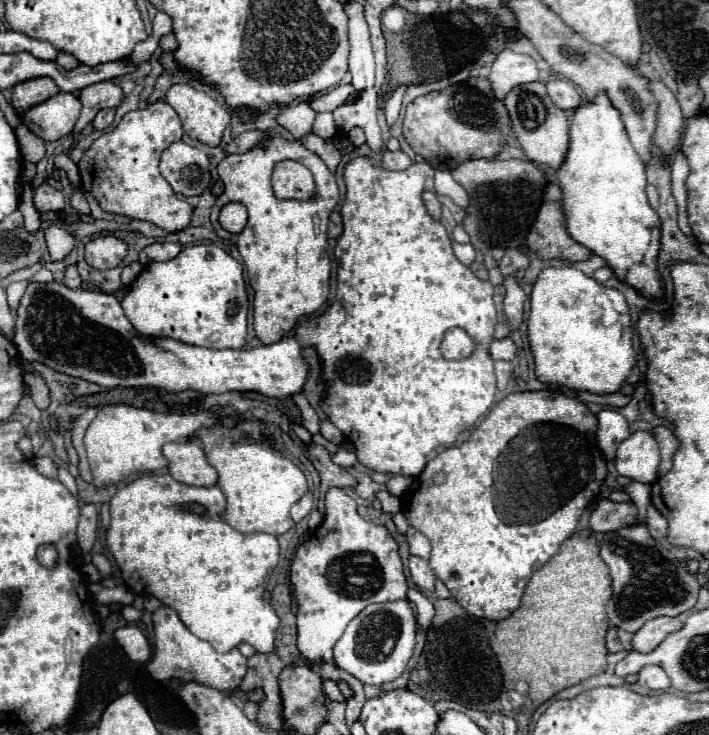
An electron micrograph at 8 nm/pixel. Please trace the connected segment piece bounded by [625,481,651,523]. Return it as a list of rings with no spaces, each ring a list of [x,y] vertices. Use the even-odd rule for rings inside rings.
[[[631,481],[625,485],[625,493],[637,505],[637,509],[641,513],[641,521],[645,523],[645,513],[647,513],[647,507],[651,503],[651,487],[645,483],[639,483],[639,481]]]

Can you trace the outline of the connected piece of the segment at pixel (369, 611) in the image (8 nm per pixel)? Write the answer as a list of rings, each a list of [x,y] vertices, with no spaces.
[[[409,601],[367,605],[345,629],[333,647],[335,663],[365,685],[383,685],[399,677],[413,655],[417,635],[415,613]]]

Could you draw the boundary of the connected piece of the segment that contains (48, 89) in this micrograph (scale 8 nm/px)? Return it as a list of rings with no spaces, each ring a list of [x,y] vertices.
[[[51,77],[29,79],[29,81],[17,83],[13,87],[13,107],[17,111],[25,111],[33,105],[47,101],[49,97],[53,97],[57,93],[59,93],[59,87],[55,85],[55,81]]]

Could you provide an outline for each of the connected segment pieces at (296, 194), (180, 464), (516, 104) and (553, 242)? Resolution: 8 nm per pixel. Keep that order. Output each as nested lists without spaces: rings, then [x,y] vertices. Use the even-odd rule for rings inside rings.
[[[283,161],[273,171],[273,191],[279,199],[311,201],[315,199],[313,173],[297,161]]]
[[[197,441],[165,443],[163,457],[169,461],[169,473],[185,485],[215,485],[217,471],[207,463],[205,453]]]
[[[535,81],[535,83],[527,83],[527,85],[521,85],[521,87],[515,87],[505,97],[505,107],[507,107],[509,117],[511,117],[513,133],[515,133],[517,141],[519,141],[519,145],[523,147],[525,155],[529,157],[529,161],[535,161],[537,165],[545,165],[545,167],[557,171],[559,165],[563,165],[563,161],[567,157],[569,119],[567,119],[565,111],[561,111],[547,97],[545,85]]]
[[[547,181],[543,205],[539,207],[535,223],[527,235],[527,247],[535,251],[539,259],[585,261],[591,255],[587,247],[569,237],[561,211],[561,189],[551,181]]]

